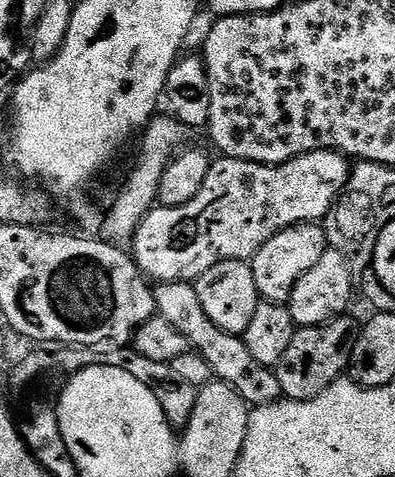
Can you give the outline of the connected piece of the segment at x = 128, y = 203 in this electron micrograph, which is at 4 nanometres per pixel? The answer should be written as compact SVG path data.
M158 114L149 121L149 125L139 136L141 149L137 152L137 161L134 162L133 169L130 170L129 177L126 178L125 185L113 204L113 209L106 214L105 221L101 224L100 235L104 239L118 246L124 245L124 240L125 243L132 241L137 228L145 221L145 215L152 212L158 203L157 195L159 182L163 182L163 170L167 170L173 157L186 147L185 135L185 125L174 120L172 115Z

